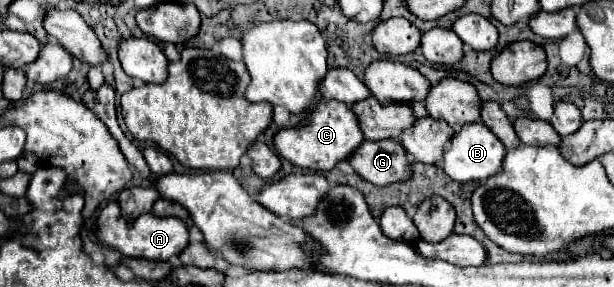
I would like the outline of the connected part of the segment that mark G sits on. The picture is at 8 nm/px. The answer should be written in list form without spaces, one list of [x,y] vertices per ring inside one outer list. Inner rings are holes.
[[[399,140],[363,142],[347,160],[361,178],[379,186],[407,180],[411,172],[407,152]]]

